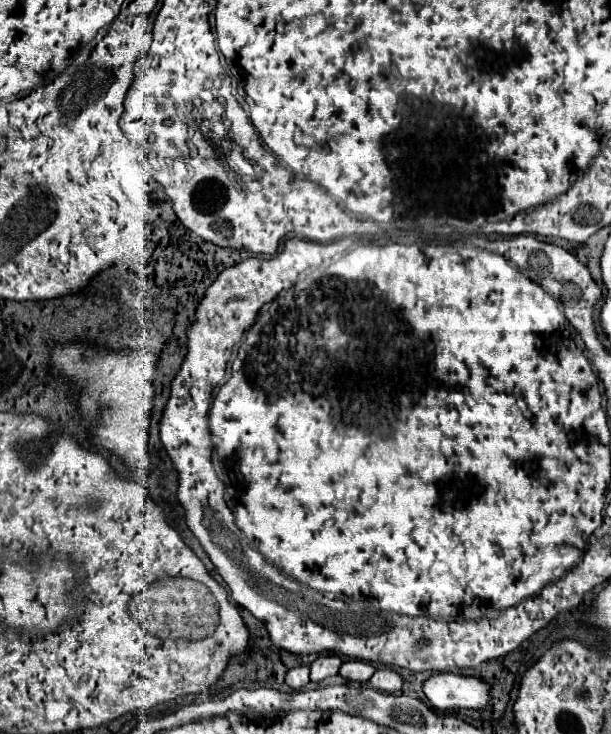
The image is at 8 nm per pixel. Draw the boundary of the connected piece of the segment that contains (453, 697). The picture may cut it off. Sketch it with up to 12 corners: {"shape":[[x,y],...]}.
{"shape":[[436,673],[424,695],[436,709],[482,709],[490,685]]}

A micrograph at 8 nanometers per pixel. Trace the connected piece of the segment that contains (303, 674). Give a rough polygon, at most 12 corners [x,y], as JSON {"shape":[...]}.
{"shape":[[294,667],[286,673],[290,689],[308,683],[308,667]]}

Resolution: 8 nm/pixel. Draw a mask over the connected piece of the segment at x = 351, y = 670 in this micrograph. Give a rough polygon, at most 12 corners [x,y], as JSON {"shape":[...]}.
{"shape":[[346,661],[340,675],[348,681],[366,683],[374,665]]}

